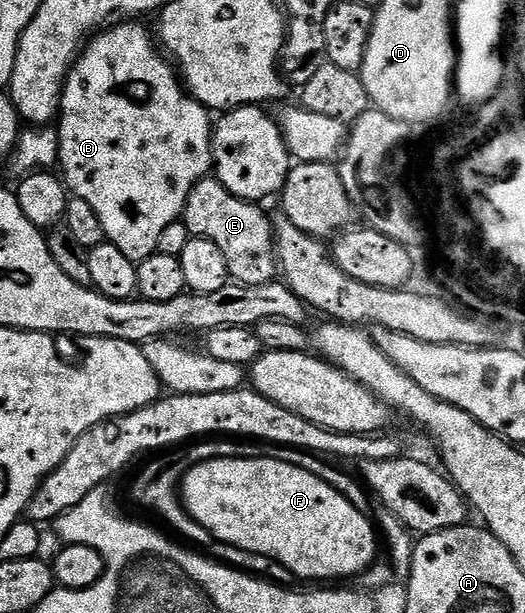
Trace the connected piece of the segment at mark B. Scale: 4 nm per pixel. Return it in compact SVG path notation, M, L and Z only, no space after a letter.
M119 21L88 38L75 64L71 66L67 80L63 83L63 96L59 102L59 114L57 116L58 166L63 167L61 178L67 184L68 192L74 198L86 201L92 207L93 213L97 213L98 219L101 220L101 229L105 229L106 242L117 245L117 249L121 249L121 253L125 253L125 257L129 257L137 265L158 252L161 233L165 233L165 229L169 229L169 225L180 222L189 193L202 179L208 178L213 171L212 112L203 104L197 102L188 92L186 86L181 82L176 68L169 62L168 56L157 46L157 39L152 28L150 31L149 28L142 27L139 23L142 22Z

